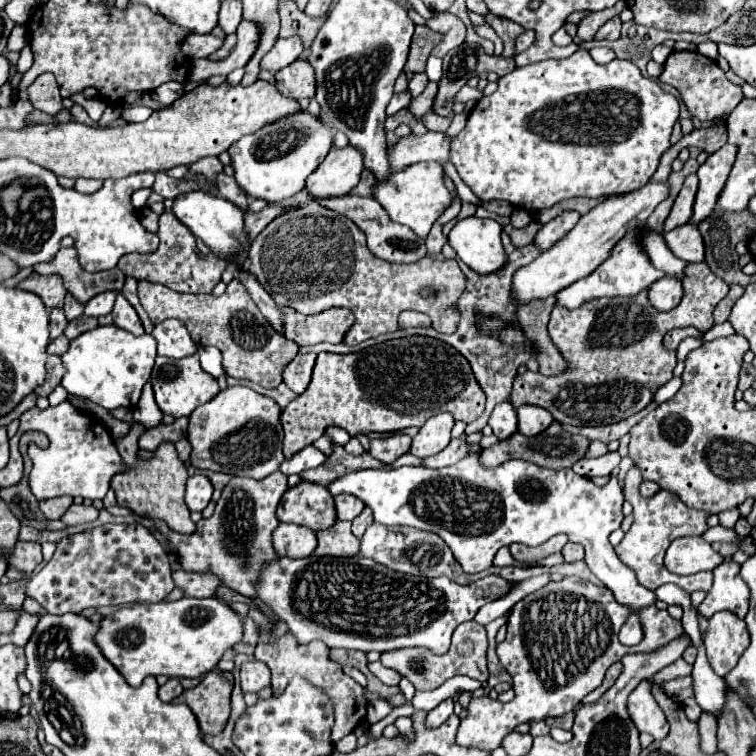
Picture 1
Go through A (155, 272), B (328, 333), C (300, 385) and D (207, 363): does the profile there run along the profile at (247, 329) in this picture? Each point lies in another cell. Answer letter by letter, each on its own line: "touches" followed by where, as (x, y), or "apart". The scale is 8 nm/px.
A: touches (171, 288)
B: touches (290, 339)
C: touches (286, 366)
D: touches (220, 352)

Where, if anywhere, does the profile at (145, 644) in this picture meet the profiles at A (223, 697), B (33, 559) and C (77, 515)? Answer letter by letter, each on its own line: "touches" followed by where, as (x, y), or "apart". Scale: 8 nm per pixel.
A: touches (208, 672)
B: apart
C: apart

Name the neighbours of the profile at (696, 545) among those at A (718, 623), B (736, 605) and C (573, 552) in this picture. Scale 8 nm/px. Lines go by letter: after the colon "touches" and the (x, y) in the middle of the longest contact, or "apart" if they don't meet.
A: apart
B: touches (717, 564)
C: apart

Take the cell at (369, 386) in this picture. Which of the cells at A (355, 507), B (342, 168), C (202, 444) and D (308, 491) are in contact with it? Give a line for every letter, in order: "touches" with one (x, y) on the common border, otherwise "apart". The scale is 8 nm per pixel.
A: apart
B: apart
C: touches (283, 434)
D: apart

